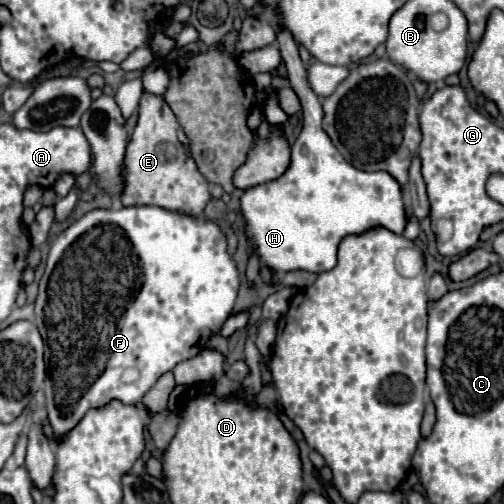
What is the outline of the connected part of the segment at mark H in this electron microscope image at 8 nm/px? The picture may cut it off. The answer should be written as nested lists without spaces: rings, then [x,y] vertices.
[[[276,23],[276,41],[288,69],[290,87],[302,101],[304,127],[294,143],[288,171],[280,179],[246,189],[240,199],[242,213],[246,217],[250,245],[270,269],[324,273],[334,267],[338,243],[346,235],[364,233],[372,227],[386,227],[402,235],[408,225],[406,203],[400,183],[386,171],[360,171],[340,155],[320,125],[322,107],[308,85],[306,67],[298,55],[298,43],[280,23]]]

